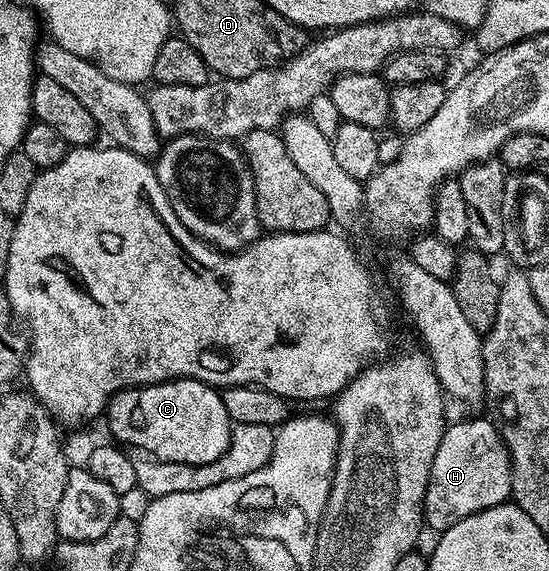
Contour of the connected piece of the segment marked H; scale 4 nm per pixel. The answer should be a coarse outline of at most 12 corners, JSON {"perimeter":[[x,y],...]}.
{"perimeter":[[482,417],[447,424],[422,504],[448,527],[511,500],[510,451]]}

